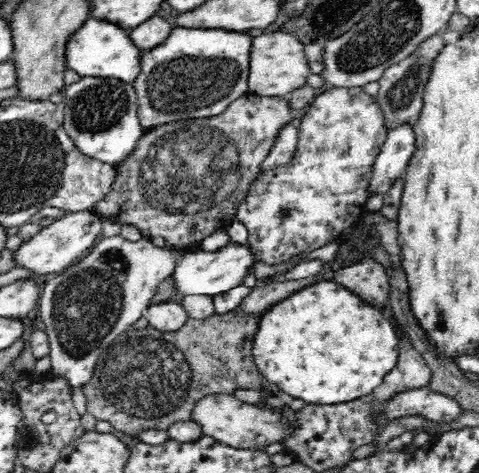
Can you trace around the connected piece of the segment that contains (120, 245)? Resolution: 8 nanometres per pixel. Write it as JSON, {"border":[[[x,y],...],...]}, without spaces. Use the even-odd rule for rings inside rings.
{"border":[[[121,235],[113,236],[110,238],[103,238],[101,241],[94,246],[93,250],[82,260],[81,262],[74,263],[72,266],[69,266],[66,270],[55,274],[54,276],[48,277],[46,280],[42,281],[41,294],[39,295],[40,300],[40,320],[44,322],[46,326],[45,332],[48,335],[50,348],[50,360],[51,360],[51,371],[59,374],[61,377],[64,377],[68,380],[68,384],[72,386],[84,386],[92,374],[94,374],[94,369],[98,360],[98,357],[101,353],[104,352],[111,344],[126,330],[130,329],[132,324],[137,320],[140,320],[140,317],[143,316],[144,310],[146,310],[151,305],[151,298],[153,294],[156,294],[156,286],[160,284],[160,281],[163,281],[165,278],[171,276],[174,272],[178,260],[188,253],[196,253],[202,251],[201,244],[196,244],[194,248],[180,248],[180,247],[160,247],[155,246],[152,240],[142,237],[136,242],[129,241],[128,239],[122,238]]]}

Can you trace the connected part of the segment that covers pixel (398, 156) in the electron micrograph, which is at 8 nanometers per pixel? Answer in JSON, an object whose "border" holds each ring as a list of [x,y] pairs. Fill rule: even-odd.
{"border":[[[403,123],[387,132],[387,138],[376,157],[370,194],[384,194],[401,175],[405,175],[410,159],[414,156],[416,133],[414,126]]]}

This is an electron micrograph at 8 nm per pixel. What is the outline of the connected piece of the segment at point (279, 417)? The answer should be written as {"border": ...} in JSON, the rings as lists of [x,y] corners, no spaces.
{"border":[[[227,393],[210,394],[195,402],[190,421],[200,427],[200,434],[215,438],[226,446],[262,451],[268,444],[279,442],[290,434],[290,423],[284,421],[282,413],[266,407],[248,404]]]}

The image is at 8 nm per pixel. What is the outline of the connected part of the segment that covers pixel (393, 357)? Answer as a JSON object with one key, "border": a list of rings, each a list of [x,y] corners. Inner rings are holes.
{"border":[[[316,282],[290,294],[272,310],[263,312],[259,322],[258,332],[252,340],[252,356],[257,369],[268,378],[268,382],[288,392],[296,404],[340,404],[366,396],[380,384],[398,360],[394,326],[380,310],[364,304],[356,294],[336,282]]]}

